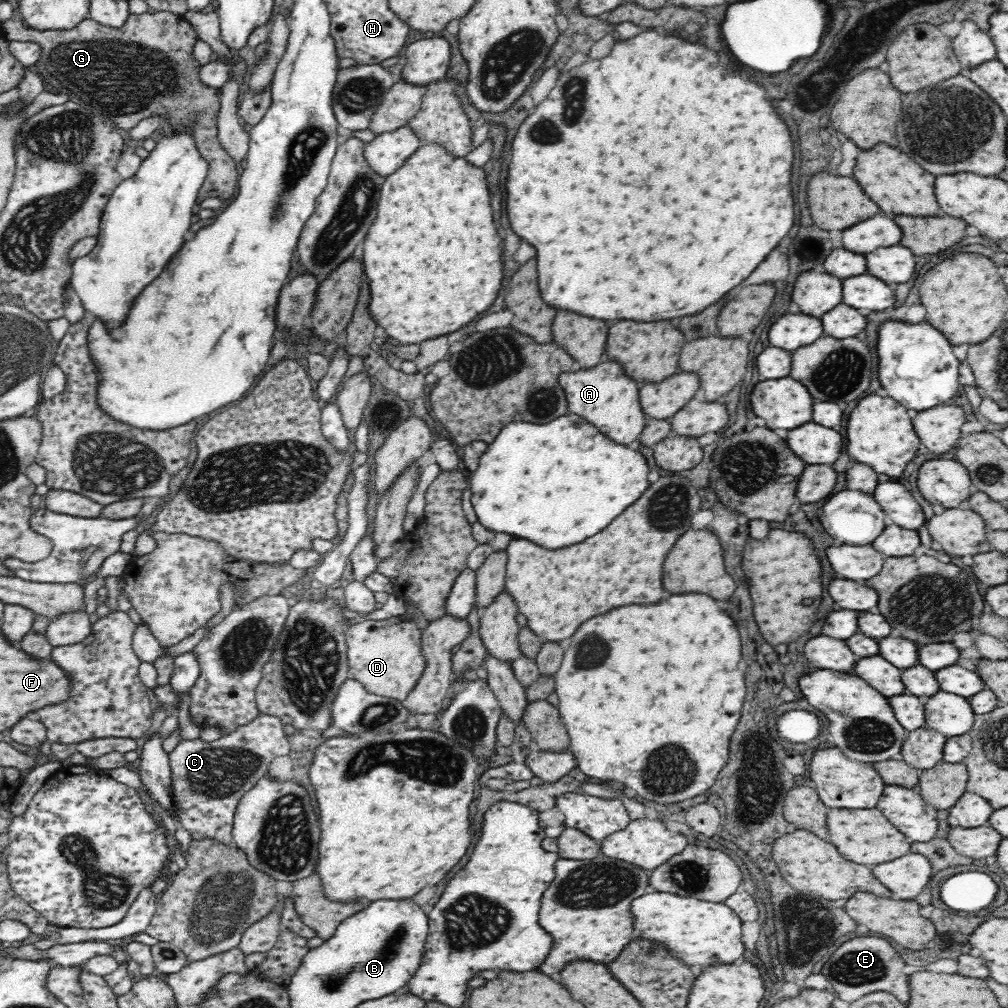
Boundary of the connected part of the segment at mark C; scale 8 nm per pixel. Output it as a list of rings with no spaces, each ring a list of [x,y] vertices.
[[[260,713],[251,723],[238,727],[229,735],[219,737],[212,742],[201,739],[181,740],[169,756],[171,766],[170,779],[173,781],[173,792],[177,819],[190,834],[192,841],[212,840],[222,845],[233,846],[232,828],[236,804],[264,776],[268,765],[277,756],[288,755],[290,743],[282,727],[283,720],[275,714]]]

